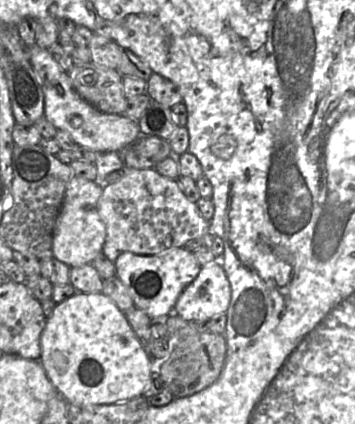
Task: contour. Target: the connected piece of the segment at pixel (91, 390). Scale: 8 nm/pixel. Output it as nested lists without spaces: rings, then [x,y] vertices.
[[[76,292],[56,304],[40,336],[40,364],[58,394],[79,407],[141,396],[150,381],[152,361],[125,313],[102,292]]]

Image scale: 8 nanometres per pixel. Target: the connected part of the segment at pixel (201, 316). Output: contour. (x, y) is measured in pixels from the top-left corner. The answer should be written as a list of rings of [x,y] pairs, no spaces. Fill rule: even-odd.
[[[215,260],[205,266],[197,277],[183,290],[179,296],[174,312],[191,322],[207,322],[217,314],[227,312],[231,301],[231,285],[222,260]]]

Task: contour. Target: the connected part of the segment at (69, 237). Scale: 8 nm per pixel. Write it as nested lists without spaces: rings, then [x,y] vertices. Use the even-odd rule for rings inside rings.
[[[73,175],[67,184],[61,211],[53,232],[53,257],[69,267],[91,264],[102,252],[106,241],[106,227],[99,214],[99,199],[103,188],[94,180]]]

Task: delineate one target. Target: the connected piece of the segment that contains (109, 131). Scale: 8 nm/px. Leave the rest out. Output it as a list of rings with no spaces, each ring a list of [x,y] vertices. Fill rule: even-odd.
[[[37,44],[28,47],[30,63],[44,94],[44,117],[57,129],[69,133],[78,144],[96,153],[120,151],[140,137],[137,122],[123,114],[103,113],[85,101],[73,88],[69,75],[64,72],[50,50]]]

